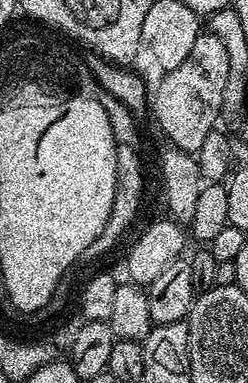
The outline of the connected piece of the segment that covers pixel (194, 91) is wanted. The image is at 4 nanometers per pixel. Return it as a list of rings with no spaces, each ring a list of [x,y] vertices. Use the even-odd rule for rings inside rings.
[[[202,32],[183,64],[160,75],[161,83],[151,94],[151,117],[158,121],[159,128],[172,135],[176,149],[196,155],[197,150],[203,148],[203,140],[207,140],[209,133],[218,125],[217,117],[223,114],[221,105],[227,74],[226,45],[218,36]]]

